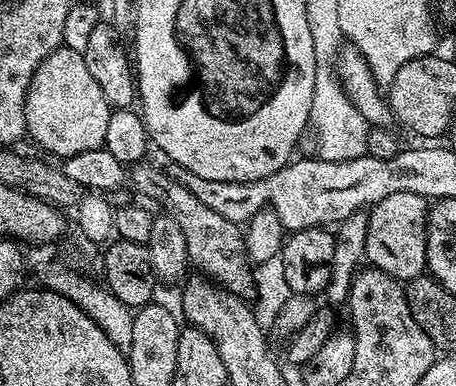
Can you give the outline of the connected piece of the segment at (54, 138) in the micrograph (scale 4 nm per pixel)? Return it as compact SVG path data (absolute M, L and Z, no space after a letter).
M61 47L43 60L27 88L25 99L27 137L56 159L102 149L112 111L101 87L97 87L93 75L89 75L82 52L78 48L67 48Z

